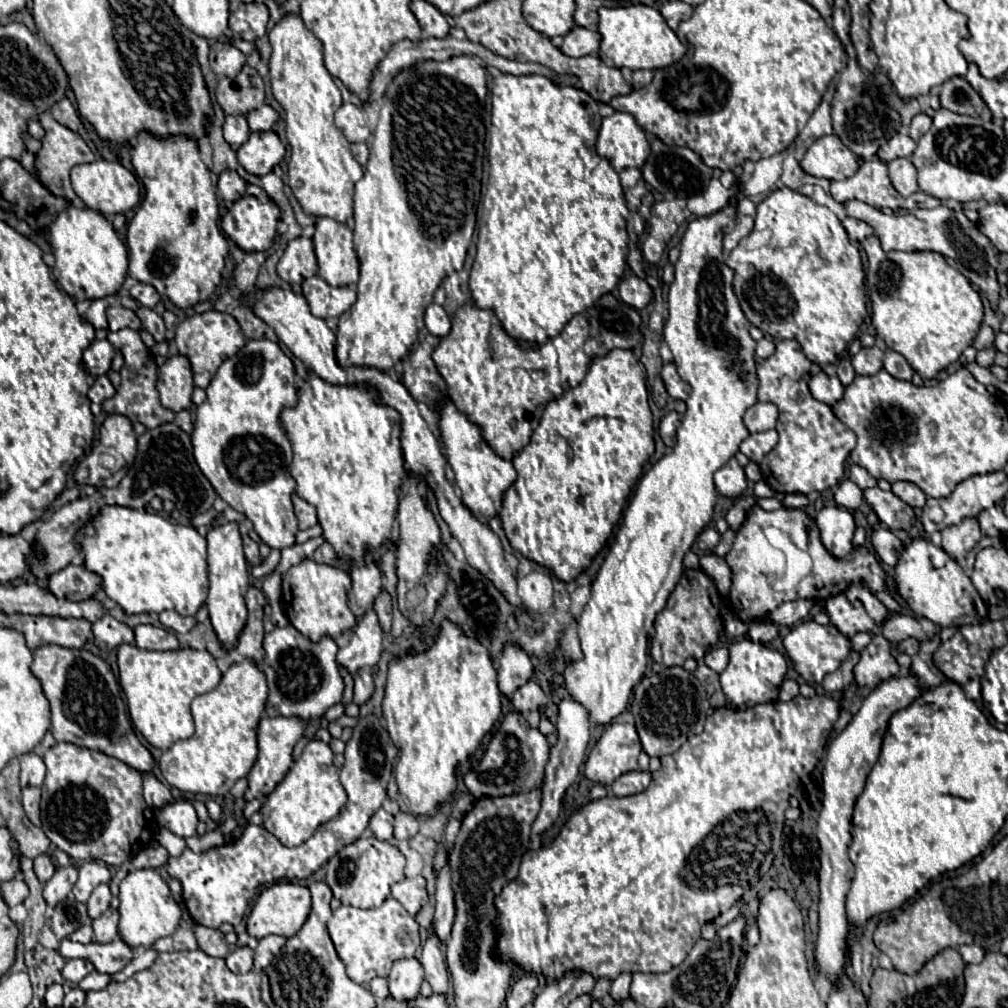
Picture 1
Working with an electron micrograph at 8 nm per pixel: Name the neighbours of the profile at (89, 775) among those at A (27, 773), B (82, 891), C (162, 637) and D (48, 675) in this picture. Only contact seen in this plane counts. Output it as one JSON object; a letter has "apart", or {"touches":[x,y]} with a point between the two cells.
{"A":{"touches":[45,768]},"B":{"touches":[97,860]},"C":"apart","D":{"touches":[102,752]}}

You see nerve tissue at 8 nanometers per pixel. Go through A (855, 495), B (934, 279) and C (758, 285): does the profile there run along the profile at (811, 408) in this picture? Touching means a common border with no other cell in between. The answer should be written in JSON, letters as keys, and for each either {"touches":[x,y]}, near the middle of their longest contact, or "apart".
{"A":{"touches":[839,482]},"B":"apart","C":{"touches":[799,347]}}

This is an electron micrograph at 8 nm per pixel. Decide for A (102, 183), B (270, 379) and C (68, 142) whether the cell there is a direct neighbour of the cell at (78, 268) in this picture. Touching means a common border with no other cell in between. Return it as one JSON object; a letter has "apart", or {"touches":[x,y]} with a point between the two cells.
{"A":{"touches":[97,209]},"B":"apart","C":{"touches":[76,205]}}

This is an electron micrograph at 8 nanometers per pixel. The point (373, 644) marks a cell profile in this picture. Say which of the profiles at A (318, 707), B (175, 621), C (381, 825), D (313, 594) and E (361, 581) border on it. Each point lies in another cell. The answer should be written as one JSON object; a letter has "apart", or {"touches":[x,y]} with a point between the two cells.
{"A":{"touches":[336,657]},"B":"apart","C":"apart","D":{"touches":[353,627]},"E":{"touches":[365,612]}}

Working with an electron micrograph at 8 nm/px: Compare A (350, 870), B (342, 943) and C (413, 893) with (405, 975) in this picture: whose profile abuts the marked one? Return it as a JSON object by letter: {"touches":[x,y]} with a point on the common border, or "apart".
{"A":"apart","B":{"touches":[397,960]},"C":"apart"}

